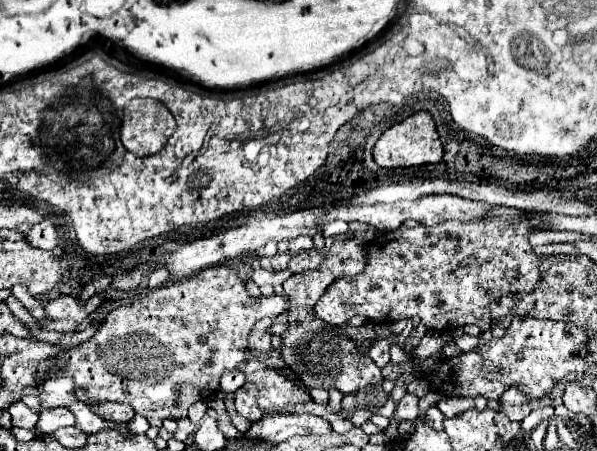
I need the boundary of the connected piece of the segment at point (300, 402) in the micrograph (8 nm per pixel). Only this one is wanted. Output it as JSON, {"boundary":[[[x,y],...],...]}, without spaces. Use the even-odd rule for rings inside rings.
{"boundary":[[[251,358],[251,360],[247,360],[247,364],[239,364],[237,370],[241,370],[241,372],[247,376],[247,382],[251,382],[251,384],[257,386],[257,390],[259,390],[257,402],[259,402],[259,408],[263,410],[263,414],[297,414],[297,412],[311,412],[311,414],[315,414],[315,416],[327,418],[337,434],[349,432],[349,430],[353,428],[353,422],[351,422],[351,420],[343,420],[343,418],[341,418],[341,412],[333,412],[333,410],[329,408],[329,404],[327,404],[327,406],[315,404],[315,402],[311,400],[309,392],[307,392],[303,386],[299,386],[295,380],[289,380],[289,378],[281,376],[277,370],[267,368],[267,364],[265,364],[263,358]]]}

